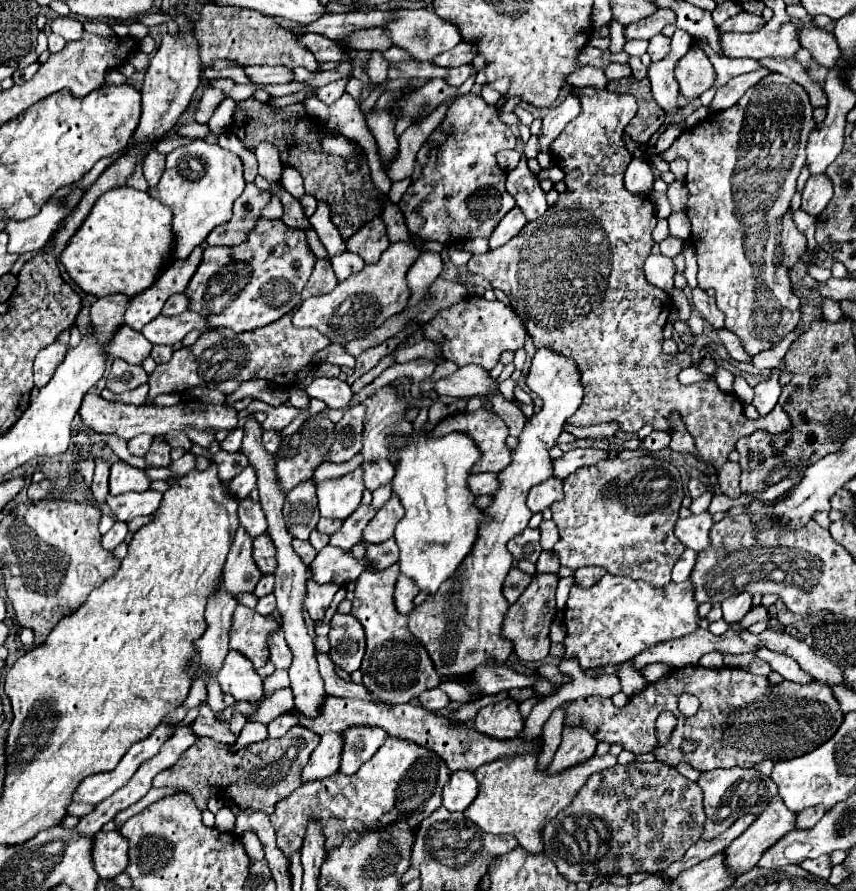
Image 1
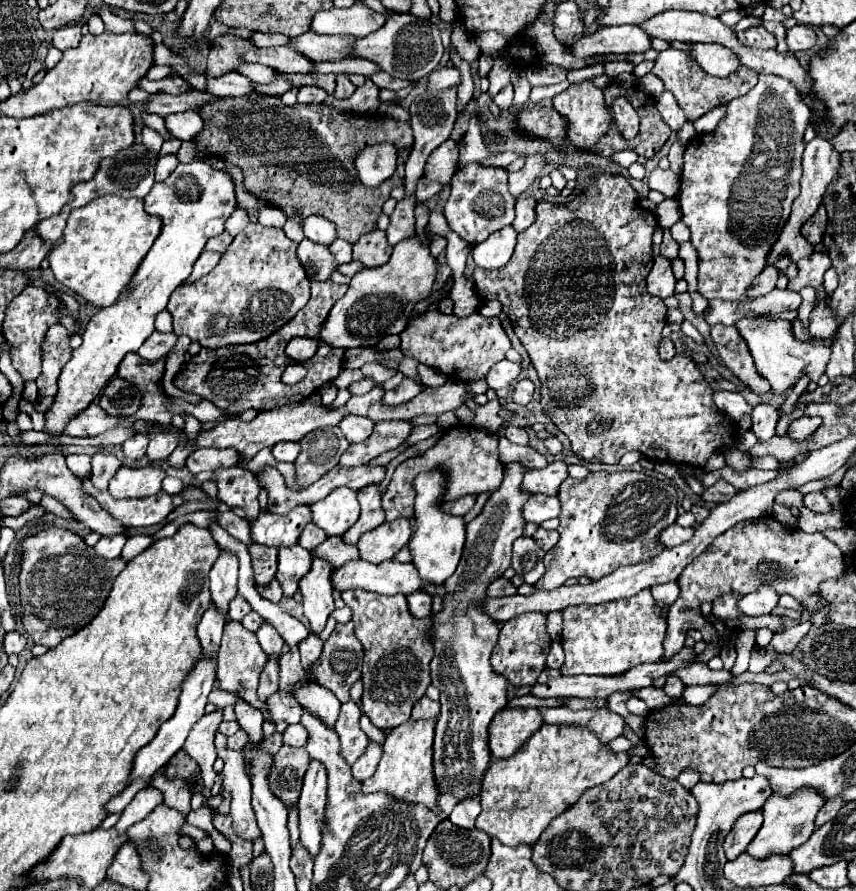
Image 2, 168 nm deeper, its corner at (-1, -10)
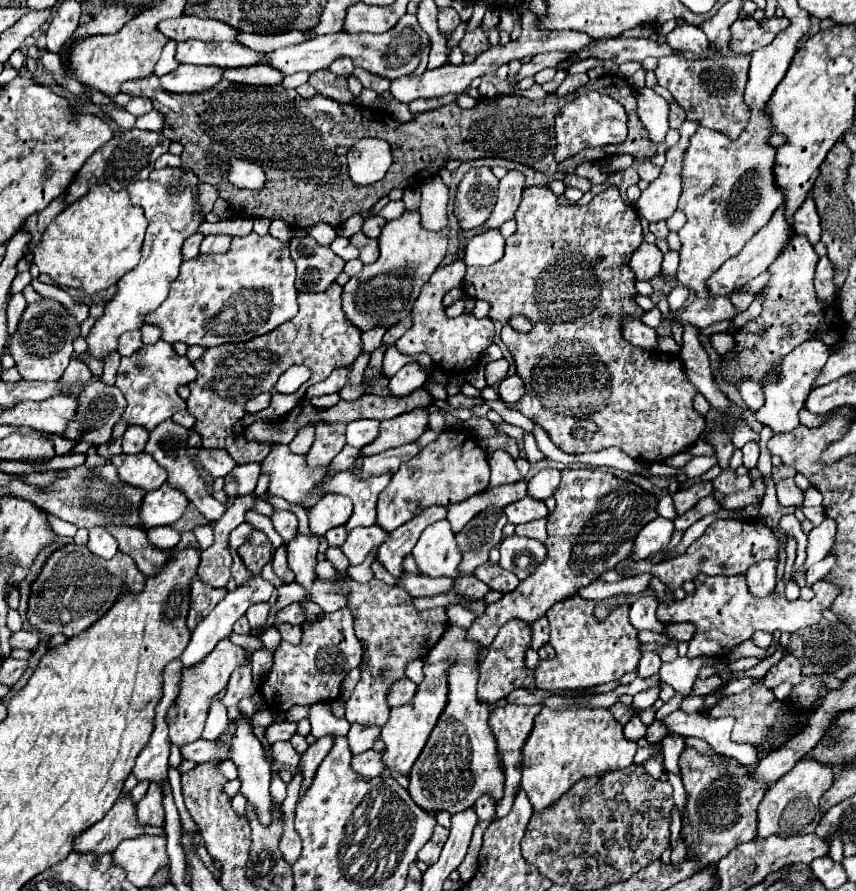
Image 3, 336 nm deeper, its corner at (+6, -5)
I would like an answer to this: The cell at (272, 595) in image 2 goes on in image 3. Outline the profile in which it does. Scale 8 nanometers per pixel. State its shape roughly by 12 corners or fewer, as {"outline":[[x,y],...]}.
{"outline":[[233,552],[231,576],[237,584],[247,582],[253,574]]}

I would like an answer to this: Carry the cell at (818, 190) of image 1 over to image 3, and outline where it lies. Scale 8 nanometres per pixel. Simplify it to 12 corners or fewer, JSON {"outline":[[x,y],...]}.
{"outline":[[811,196],[793,216],[795,232],[819,242],[821,222]]}

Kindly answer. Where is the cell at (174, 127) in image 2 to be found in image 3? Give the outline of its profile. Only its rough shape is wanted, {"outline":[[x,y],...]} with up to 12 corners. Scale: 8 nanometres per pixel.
{"outline":[[157,110],[139,116],[135,128],[163,132],[165,116]]}

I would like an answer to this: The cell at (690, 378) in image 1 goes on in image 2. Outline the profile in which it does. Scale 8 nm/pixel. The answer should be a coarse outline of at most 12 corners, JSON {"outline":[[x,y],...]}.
{"outline":[[714,393],[720,413],[732,421],[752,415],[752,405],[740,393]]}

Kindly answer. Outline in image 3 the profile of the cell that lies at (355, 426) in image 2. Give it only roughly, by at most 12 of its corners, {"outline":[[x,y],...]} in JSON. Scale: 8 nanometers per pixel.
{"outline":[[377,420],[349,422],[347,444],[363,448],[379,432]]}

